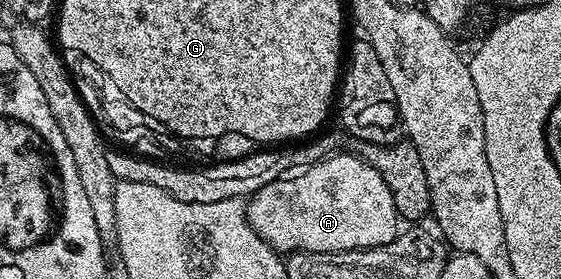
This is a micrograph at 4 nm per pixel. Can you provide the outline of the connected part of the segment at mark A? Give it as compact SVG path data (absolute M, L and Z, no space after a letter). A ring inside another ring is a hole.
M339 153L300 169L294 176L266 183L265 188L250 195L246 203L247 222L272 250L339 254L343 250L388 246L399 237L401 219L393 204L393 192L381 180L381 172L354 153Z

